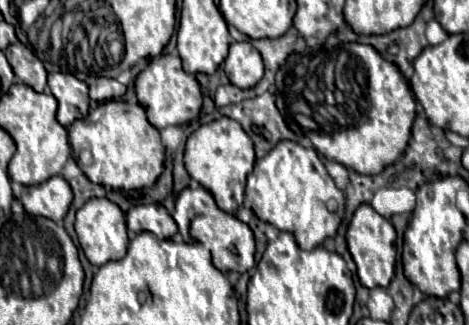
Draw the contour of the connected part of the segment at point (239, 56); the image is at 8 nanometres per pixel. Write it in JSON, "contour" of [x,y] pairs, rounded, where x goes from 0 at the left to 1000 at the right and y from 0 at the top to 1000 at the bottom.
{"contour":[[[499,129],[490,135],[490,166],[478,191],[478,222],[499,265],[529,277],[559,246],[563,191],[554,160],[533,129]]]}

